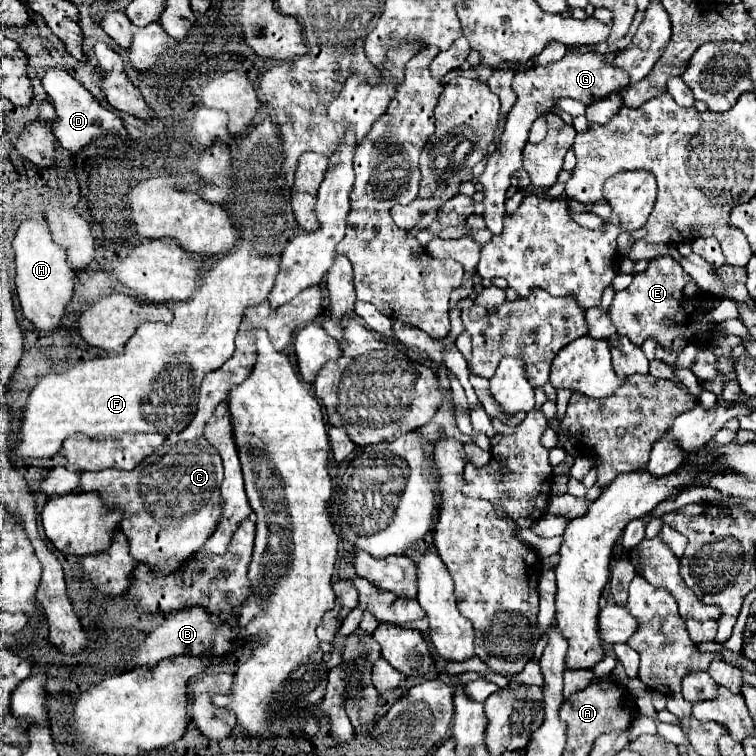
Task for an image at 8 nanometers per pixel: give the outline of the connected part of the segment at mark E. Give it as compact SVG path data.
M659 256L655 258L649 268L641 274L635 274L633 284L621 292L615 294L613 304L609 308L609 318L613 326L617 328L617 334L627 336L635 346L641 346L647 338L657 338L661 346L671 348L671 342L679 336L689 342L707 344L709 338L721 336L717 326L703 326L703 316L707 314L705 306L705 294L701 292L693 310L687 310L687 322L683 322L683 286L691 280L689 274L683 272L683 268L671 258L671 256Z

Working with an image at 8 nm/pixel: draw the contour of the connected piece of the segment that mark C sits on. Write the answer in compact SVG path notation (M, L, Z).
M236 343L233 356L219 370L205 376L205 380L201 384L201 392L199 392L197 414L191 420L191 424L185 430L167 436L163 446L157 452L153 452L151 456L147 456L137 468L133 468L129 472L103 470L103 472L81 472L79 474L79 478L81 478L79 492L99 492L99 496L103 498L105 504L123 512L119 530L123 526L123 534L127 536L129 546L131 546L131 556L137 562L147 564L155 576L167 576L173 570L177 570L177 566L181 566L181 562L185 562L189 556L193 556L197 550L201 550L201 546L205 544L205 538L209 538L209 534L213 532L213 526L217 526L217 518L221 516L219 488L223 482L223 466L221 466L221 458L219 458L217 450L213 446L209 446L209 442L203 438L203 426L211 418L215 406L225 400L229 386L243 382L247 372L255 365L256 359L256 347L238 347L238 343Z

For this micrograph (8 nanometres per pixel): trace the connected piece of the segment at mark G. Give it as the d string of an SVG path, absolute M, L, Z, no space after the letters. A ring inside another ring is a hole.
M567 52L559 62L515 74L513 90L517 94L517 102L511 108L511 112L507 114L507 124L505 124L505 132L501 136L501 144L497 146L493 156L487 158L487 166L485 166L483 174L479 176L479 182L483 184L483 194L485 194L483 220L493 234L499 234L503 228L505 192L509 188L509 178L515 170L521 168L523 146L527 144L531 124L541 116L541 112L551 108L553 102L561 96L569 96L569 98L579 100L589 106L613 92L621 92L623 88L625 88L625 74L621 74L619 70L613 70L611 64L605 64L599 58L599 54L593 54L593 52L587 52L587 54Z

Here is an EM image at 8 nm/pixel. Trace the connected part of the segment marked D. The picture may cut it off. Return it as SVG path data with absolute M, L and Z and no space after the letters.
M47 68L41 74L41 84L45 88L45 92L51 96L53 106L55 106L55 122L49 122L53 136L59 140L59 144L71 152L79 152L81 148L85 148L95 136L109 132L109 134L117 134L123 140L129 138L123 122L107 108L103 108L73 76L69 76L65 70L59 68Z

